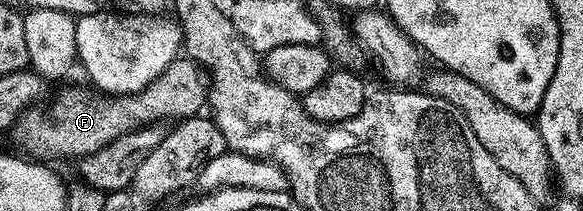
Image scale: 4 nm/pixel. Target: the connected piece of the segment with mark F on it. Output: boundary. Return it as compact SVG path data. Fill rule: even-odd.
M179 55L167 66L163 75L157 77L142 93L130 93L126 97L114 97L86 87L86 89L69 89L66 93L59 94L57 102L34 123L33 145L37 148L38 155L36 154L36 156L41 159L49 159L45 157L77 157L77 159L83 159L87 155L107 147L107 143L111 143L119 135L129 133L143 125L160 122L165 119L163 117L184 119L198 116L206 108L206 105L206 70L190 57Z

